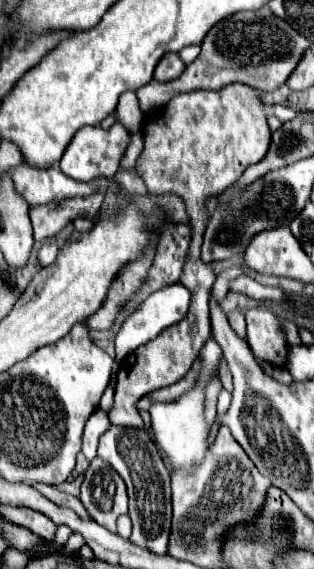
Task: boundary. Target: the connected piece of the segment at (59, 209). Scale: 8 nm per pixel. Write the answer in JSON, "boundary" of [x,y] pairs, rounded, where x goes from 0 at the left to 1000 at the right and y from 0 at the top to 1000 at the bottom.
{"boundary":[[[296,341],[283,348],[213,348],[194,355],[156,355],[143,362],[111,362],[92,369],[105,415],[118,425],[137,425],[175,411],[188,411],[220,390],[239,383],[303,383],[322,366],[328,341]]]}

